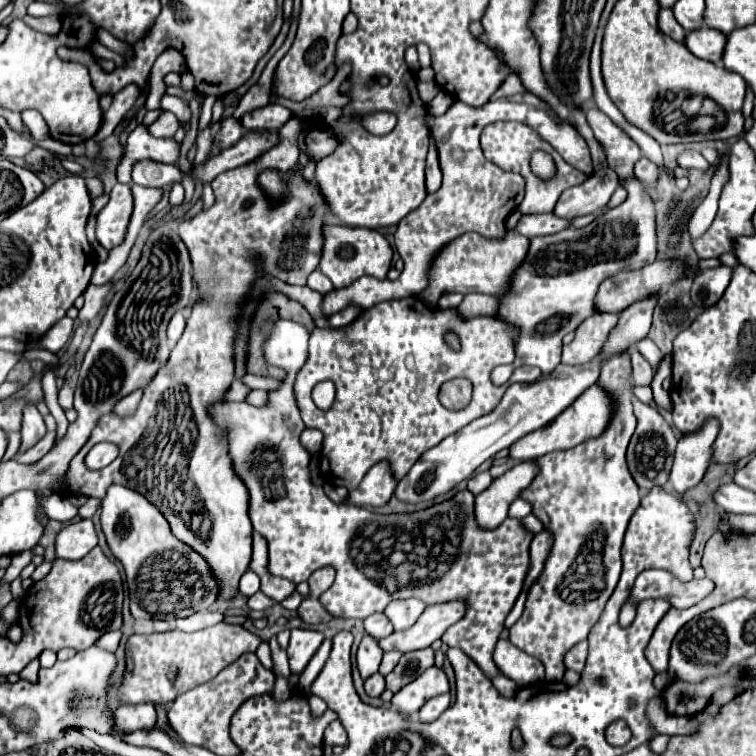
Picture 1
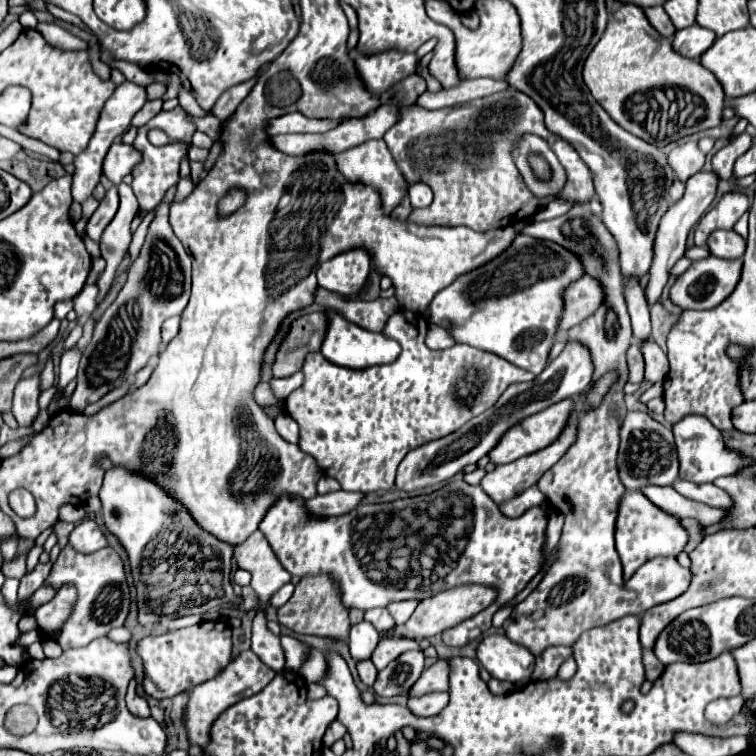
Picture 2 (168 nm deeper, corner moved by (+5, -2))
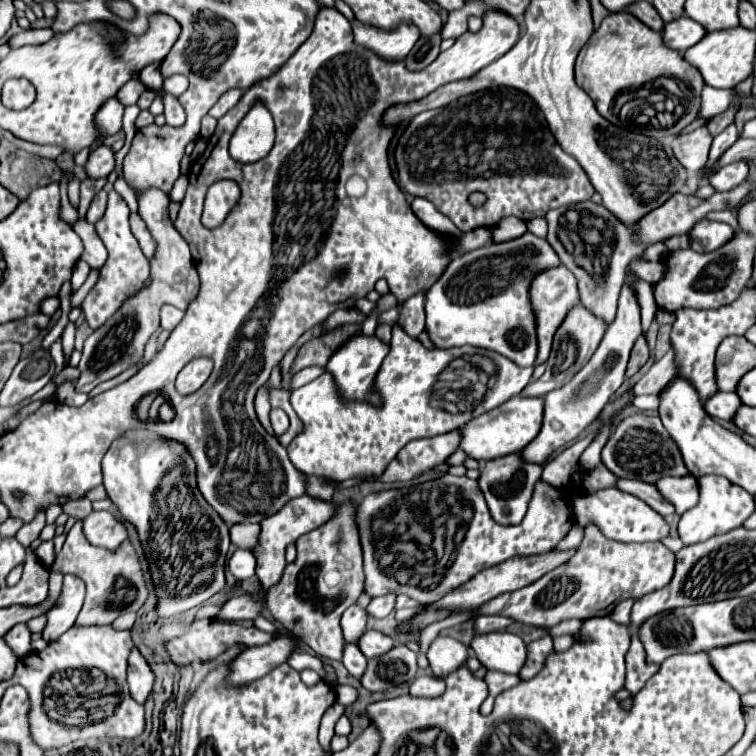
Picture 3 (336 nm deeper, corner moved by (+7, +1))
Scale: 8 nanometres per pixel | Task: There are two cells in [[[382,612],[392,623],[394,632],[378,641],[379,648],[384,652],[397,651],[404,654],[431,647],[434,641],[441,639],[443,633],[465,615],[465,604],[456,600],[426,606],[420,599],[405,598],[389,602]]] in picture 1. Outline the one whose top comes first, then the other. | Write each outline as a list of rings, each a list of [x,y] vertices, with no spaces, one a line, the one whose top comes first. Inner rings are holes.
[[[405,598],[389,602],[382,612],[392,623],[394,631],[403,631],[417,622],[425,608],[425,603],[420,599]]]
[[[459,600],[428,605],[412,627],[394,631],[389,637],[380,639],[379,648],[384,652],[397,651],[401,654],[426,649],[441,639],[443,633],[464,615],[465,604]]]

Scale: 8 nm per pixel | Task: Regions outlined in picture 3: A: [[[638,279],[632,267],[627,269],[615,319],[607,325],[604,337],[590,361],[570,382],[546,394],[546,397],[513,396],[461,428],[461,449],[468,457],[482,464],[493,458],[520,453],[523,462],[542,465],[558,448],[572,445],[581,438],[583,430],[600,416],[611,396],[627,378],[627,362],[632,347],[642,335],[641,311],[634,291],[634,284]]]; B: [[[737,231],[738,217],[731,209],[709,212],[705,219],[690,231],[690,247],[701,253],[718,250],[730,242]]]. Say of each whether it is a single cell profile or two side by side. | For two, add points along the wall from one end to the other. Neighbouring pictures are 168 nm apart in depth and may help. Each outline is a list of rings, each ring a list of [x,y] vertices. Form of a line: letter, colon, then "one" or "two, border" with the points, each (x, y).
A: two, border (543, 397), (544, 409), (541, 428), (520, 453)
B: two, border (705, 219), (723, 221), (736, 231)

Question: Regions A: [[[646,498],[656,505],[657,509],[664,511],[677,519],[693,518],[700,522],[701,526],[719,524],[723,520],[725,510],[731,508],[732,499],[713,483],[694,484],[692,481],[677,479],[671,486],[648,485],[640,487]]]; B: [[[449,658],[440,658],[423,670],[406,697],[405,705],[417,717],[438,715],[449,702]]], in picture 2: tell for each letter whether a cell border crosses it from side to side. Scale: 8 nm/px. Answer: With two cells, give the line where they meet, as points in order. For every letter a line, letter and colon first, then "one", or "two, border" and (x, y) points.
A: two, border (671, 485), (683, 496), (691, 500), (703, 502), (724, 510)
B: two, border (448, 692), (431, 691), (408, 696)

